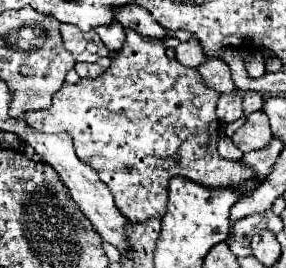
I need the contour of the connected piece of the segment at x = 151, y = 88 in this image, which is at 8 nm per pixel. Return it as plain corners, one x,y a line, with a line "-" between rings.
129,28
125,32
127,38
123,48
99,78
81,78
77,84
65,82
53,96
53,106
49,110
25,114
29,126
37,132
69,134
79,160
89,164
99,174
111,190
115,206
129,222
163,218
167,210
167,182
171,176
185,176
209,188
239,186
241,192
253,190
253,170
217,154
219,122
215,116
215,104
221,94
205,86
195,68
181,66
177,58
165,56
163,42
149,42
149,38
141,38
141,34

